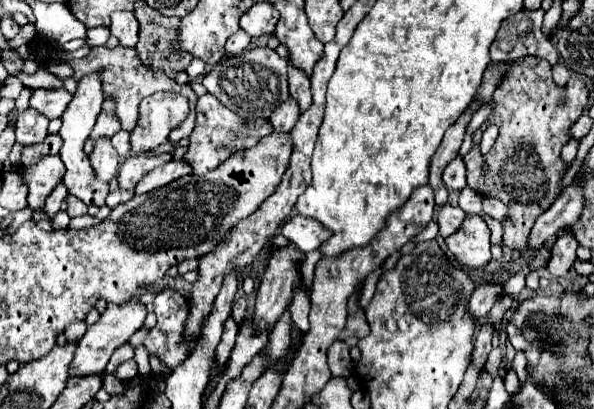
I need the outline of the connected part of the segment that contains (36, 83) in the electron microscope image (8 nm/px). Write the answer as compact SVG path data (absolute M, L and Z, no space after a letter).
M39 69L35 75L25 75L25 73L21 73L21 75L17 75L21 81L23 81L23 85L25 87L31 87L31 89L37 89L37 87L53 87L53 89L57 89L57 87L63 87L63 83L61 83L61 79L57 79L53 73L49 73L47 69Z

